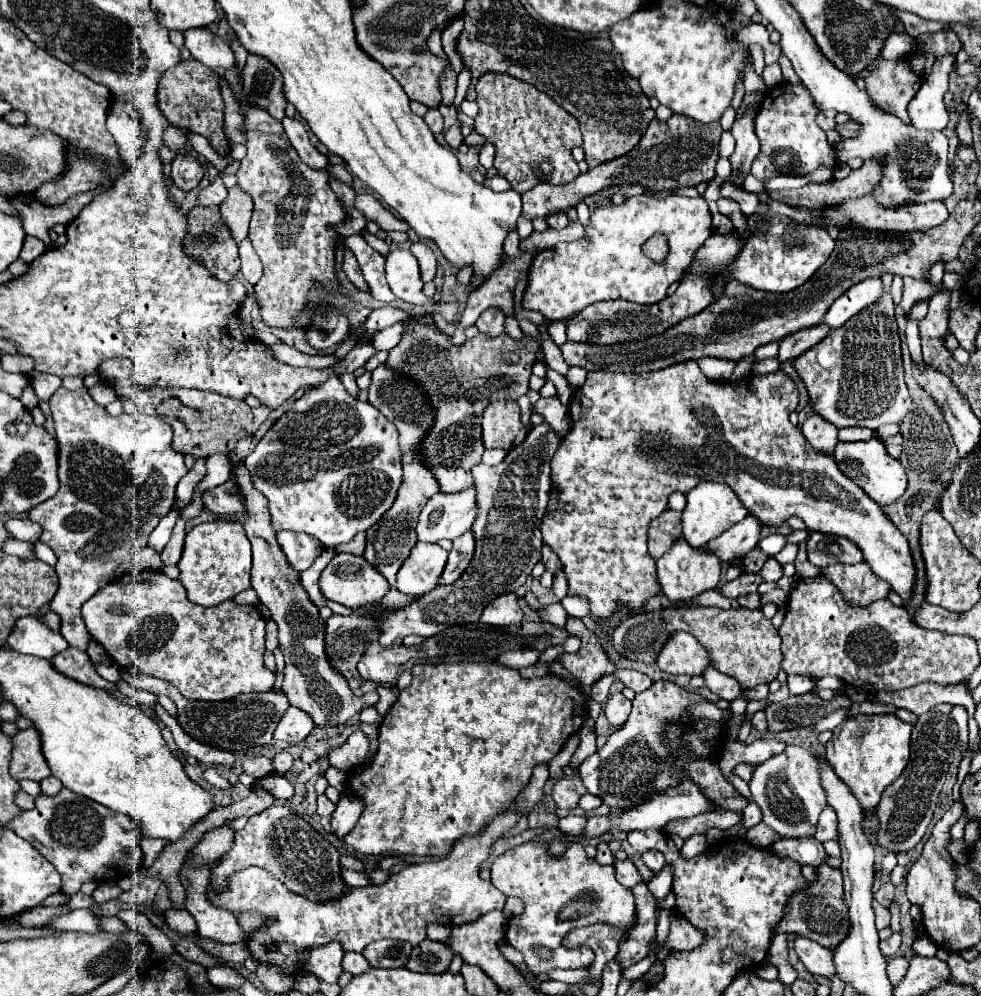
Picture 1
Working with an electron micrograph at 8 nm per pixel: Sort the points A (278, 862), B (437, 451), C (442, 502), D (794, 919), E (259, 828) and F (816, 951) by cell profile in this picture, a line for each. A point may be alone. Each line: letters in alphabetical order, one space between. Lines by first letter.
A E
B
C
D
F

